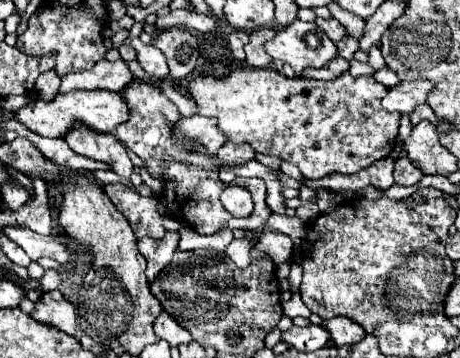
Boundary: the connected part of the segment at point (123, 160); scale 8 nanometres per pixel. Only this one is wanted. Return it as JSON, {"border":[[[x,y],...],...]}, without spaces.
{"border":[[[75,123],[75,129],[65,135],[65,141],[75,153],[95,161],[103,161],[117,175],[131,179],[133,163],[127,155],[127,149],[123,147],[123,143],[119,143],[113,133],[97,133],[83,123]]]}

